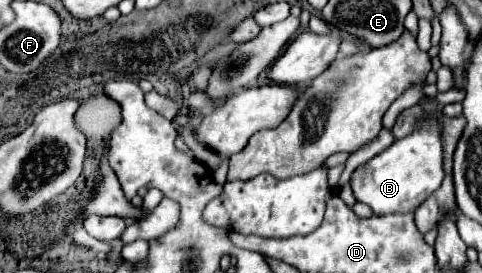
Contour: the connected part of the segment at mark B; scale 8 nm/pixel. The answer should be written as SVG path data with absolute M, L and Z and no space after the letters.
M434 97L420 99L422 117L416 119L416 129L404 139L394 141L384 153L372 157L372 161L360 165L356 173L352 173L350 187L356 201L368 205L374 215L388 213L410 213L416 211L442 183L444 165L442 165L442 123L444 105L436 103Z

